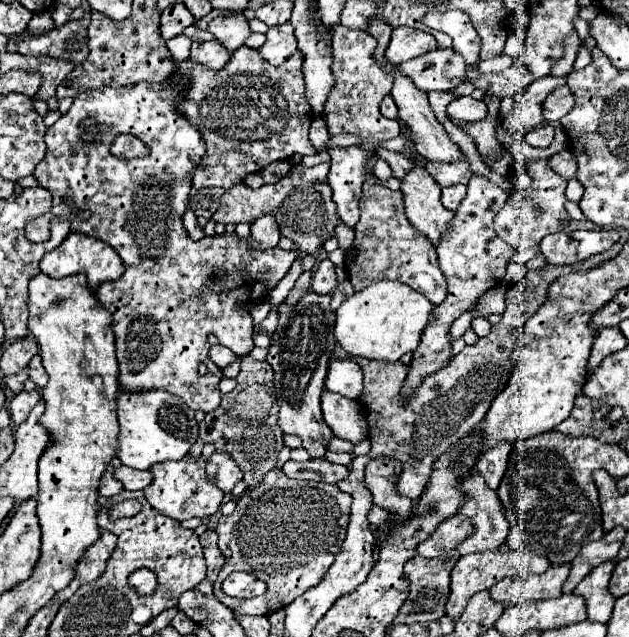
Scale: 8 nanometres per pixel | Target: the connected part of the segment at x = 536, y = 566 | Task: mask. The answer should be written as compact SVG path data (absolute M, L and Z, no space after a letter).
M507 545L499 547L497 551L487 551L481 555L465 555L455 563L455 567L451 571L451 595L445 605L445 615L455 621L461 617L467 601L475 593L491 589L497 581L501 581L505 577L519 577L519 575L531 575L531 573L541 575L547 571L547 567L549 567L549 563L545 563L545 559L541 559L539 555L533 555L533 551L529 551L529 549L511 551Z

